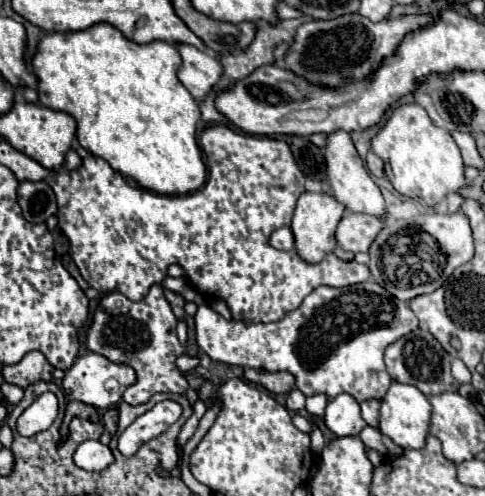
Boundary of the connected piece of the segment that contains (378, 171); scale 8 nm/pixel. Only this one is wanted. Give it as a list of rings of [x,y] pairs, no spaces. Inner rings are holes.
[[[369,152],[367,158],[365,158],[365,162],[367,162],[367,170],[369,170],[369,174],[379,176],[379,178],[385,176],[385,172],[383,172],[383,160],[381,160],[377,154]]]

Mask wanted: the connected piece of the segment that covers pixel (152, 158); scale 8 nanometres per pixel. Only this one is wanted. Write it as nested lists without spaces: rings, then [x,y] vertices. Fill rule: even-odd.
[[[107,22],[77,32],[49,32],[39,42],[31,60],[33,74],[37,76],[39,102],[53,110],[65,110],[77,120],[79,144],[87,152],[107,160],[113,170],[135,178],[143,188],[167,196],[191,194],[207,178],[207,168],[195,142],[201,114],[195,98],[191,98],[177,78],[179,64],[181,56],[173,44],[163,40],[137,44]]]

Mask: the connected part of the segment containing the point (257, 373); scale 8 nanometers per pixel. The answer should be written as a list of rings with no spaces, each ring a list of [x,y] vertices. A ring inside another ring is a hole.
[[[245,368],[245,378],[249,382],[261,384],[273,394],[289,394],[291,388],[295,386],[295,376],[287,372],[265,372],[265,370],[255,370],[255,368]]]

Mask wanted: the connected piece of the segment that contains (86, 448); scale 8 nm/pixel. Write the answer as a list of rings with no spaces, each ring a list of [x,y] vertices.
[[[87,440],[77,446],[73,460],[83,470],[103,470],[113,462],[113,454],[109,446],[101,444],[99,440]]]

